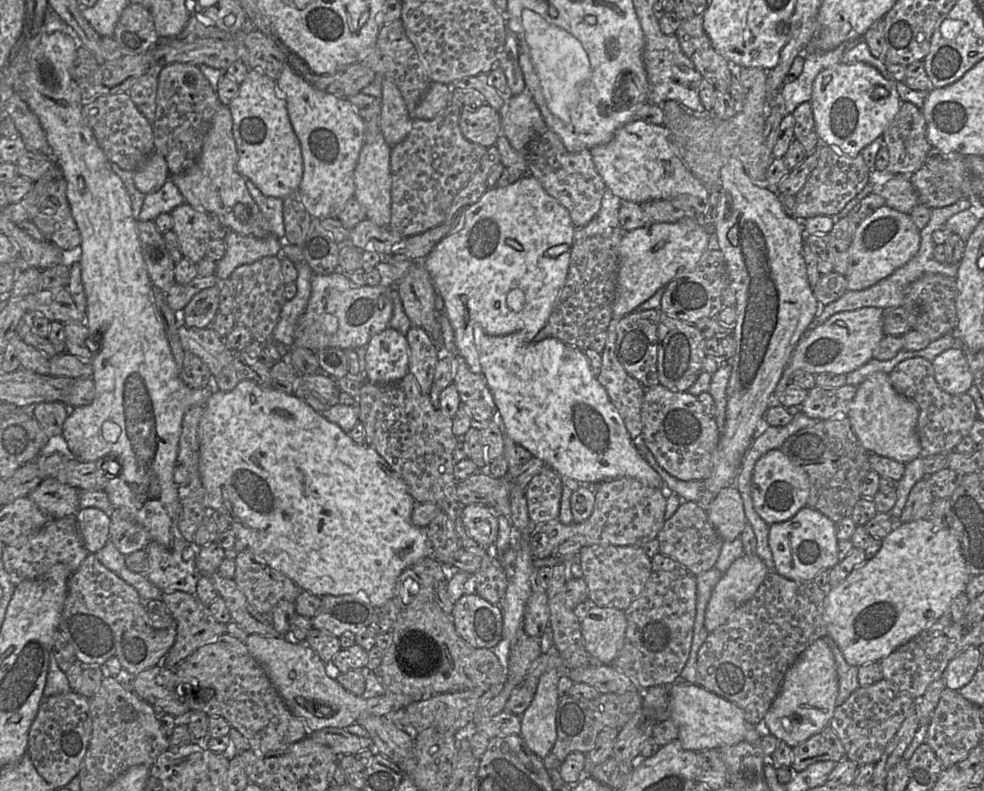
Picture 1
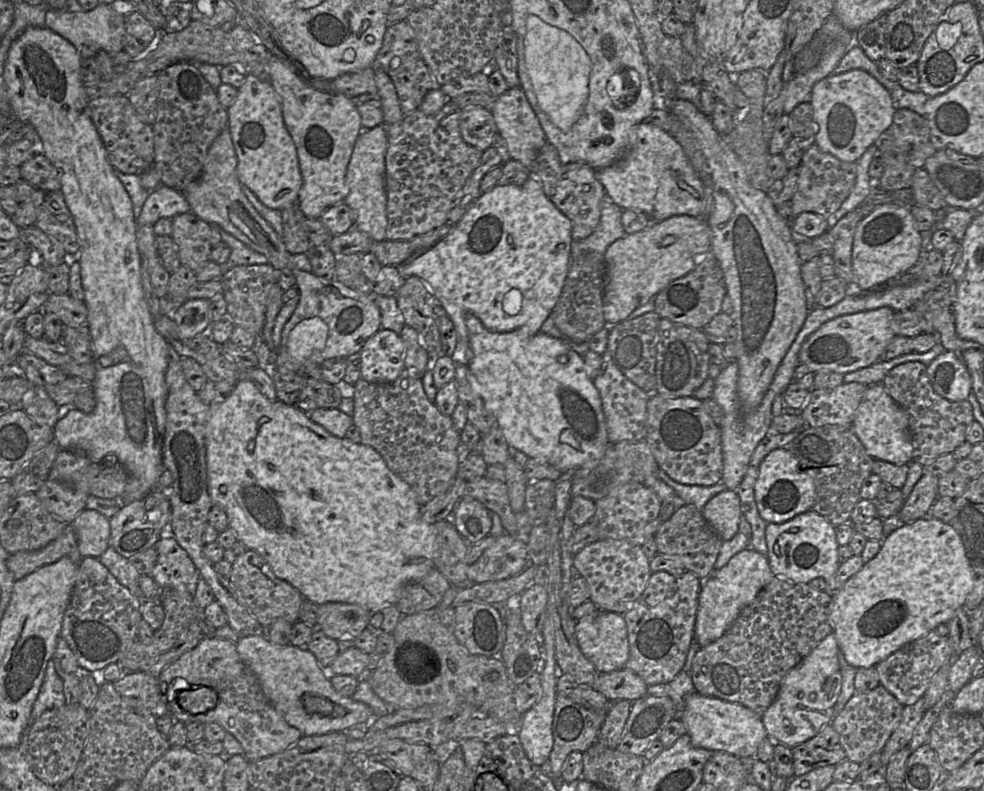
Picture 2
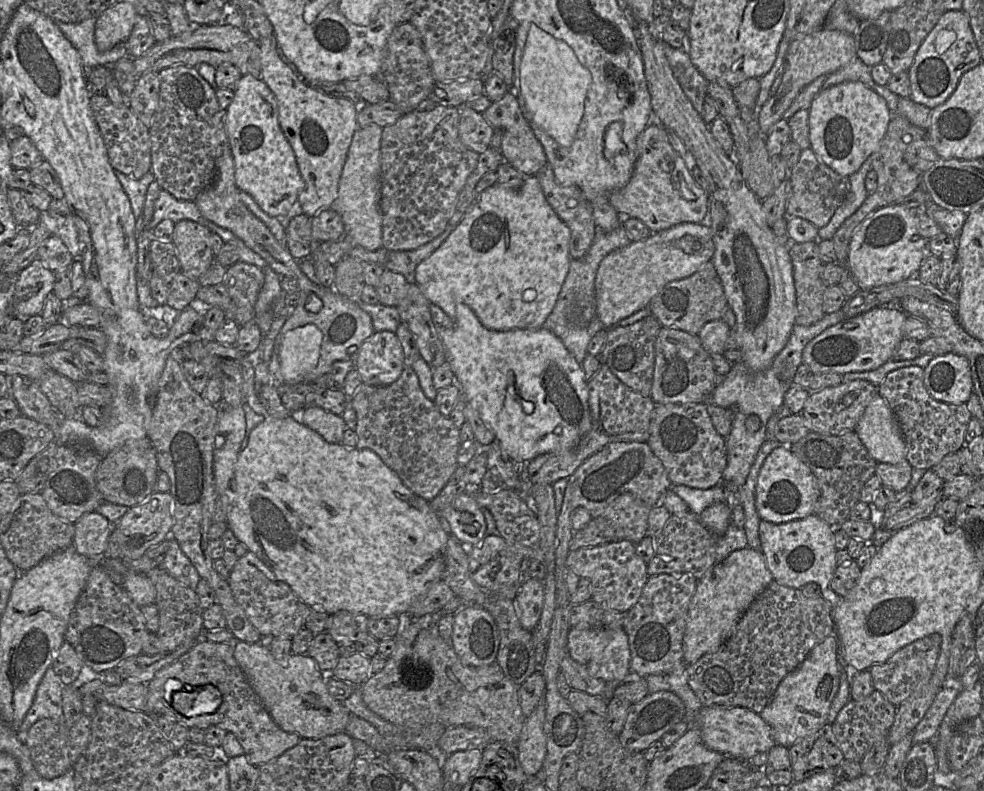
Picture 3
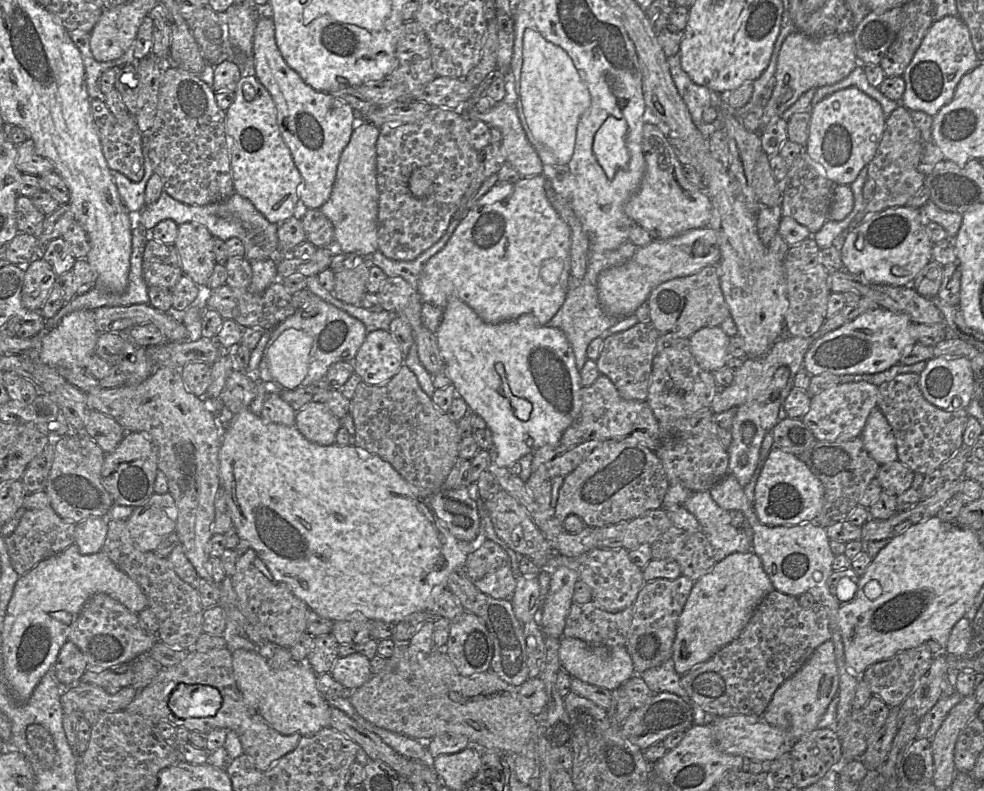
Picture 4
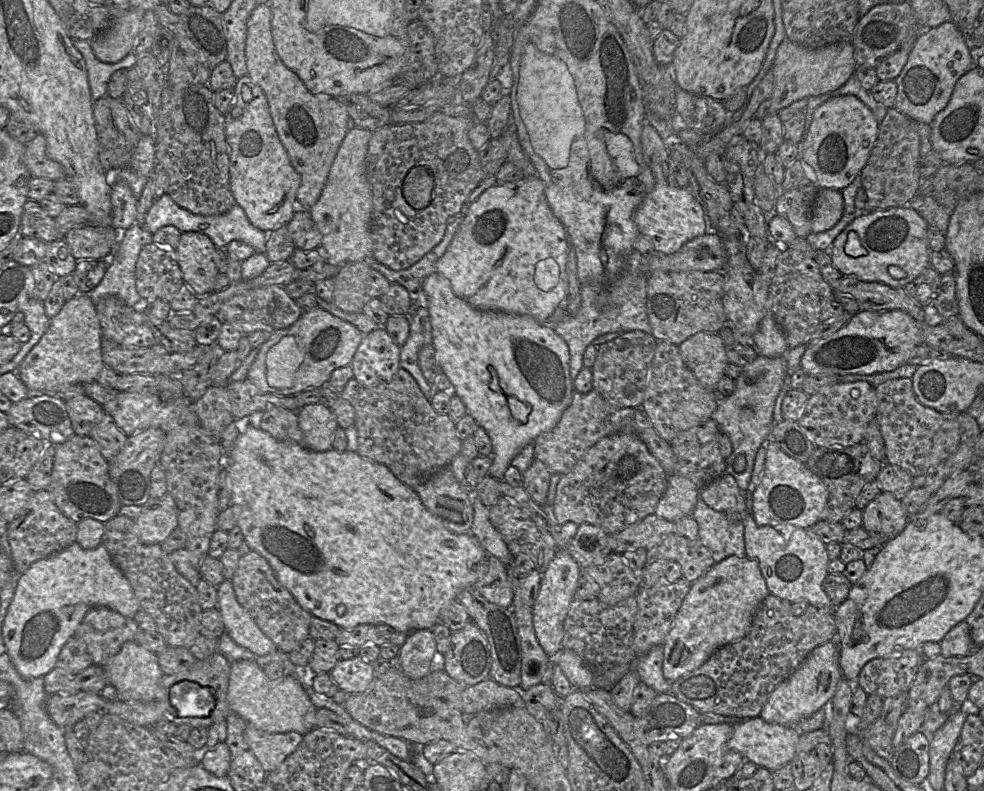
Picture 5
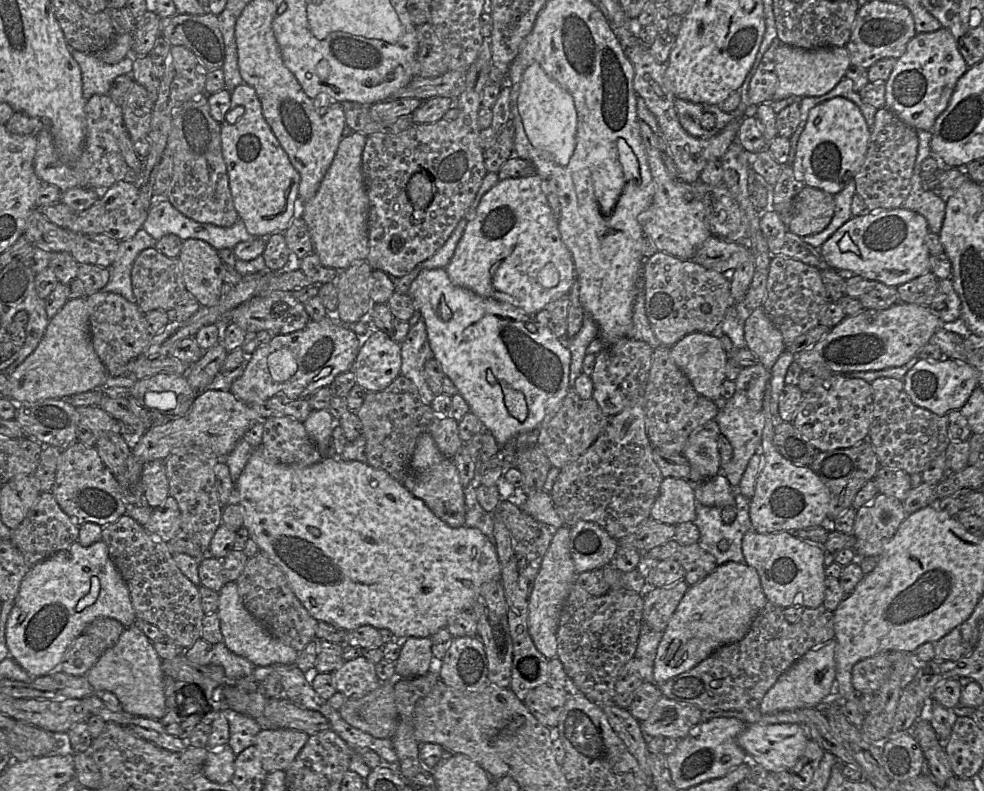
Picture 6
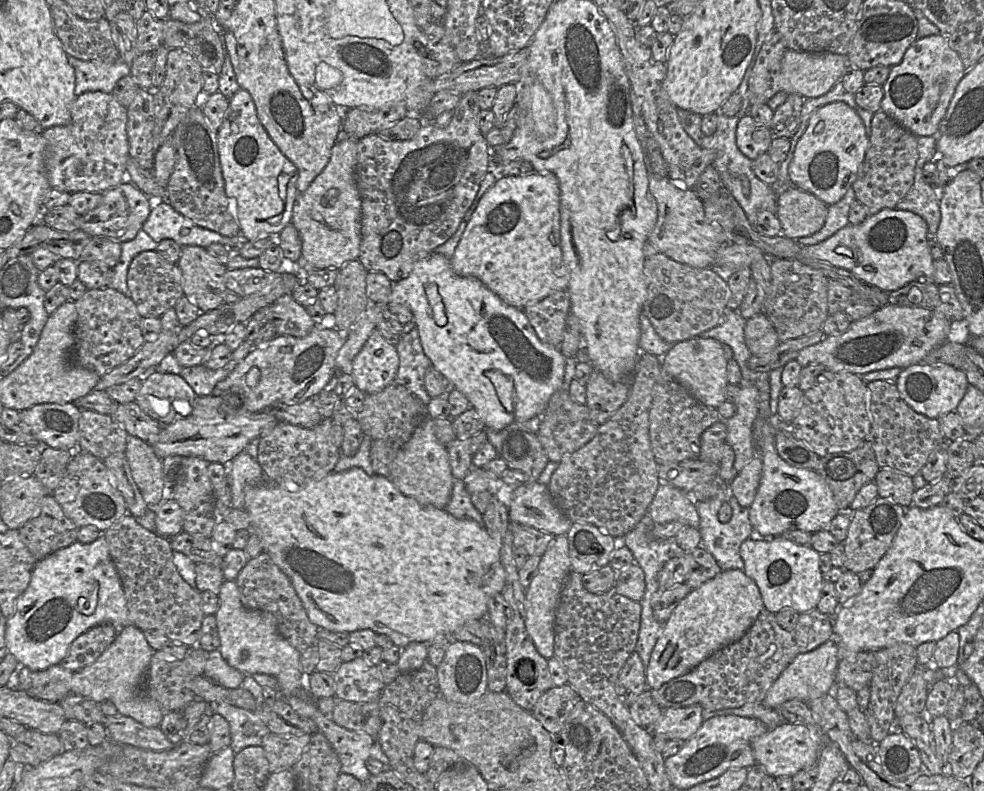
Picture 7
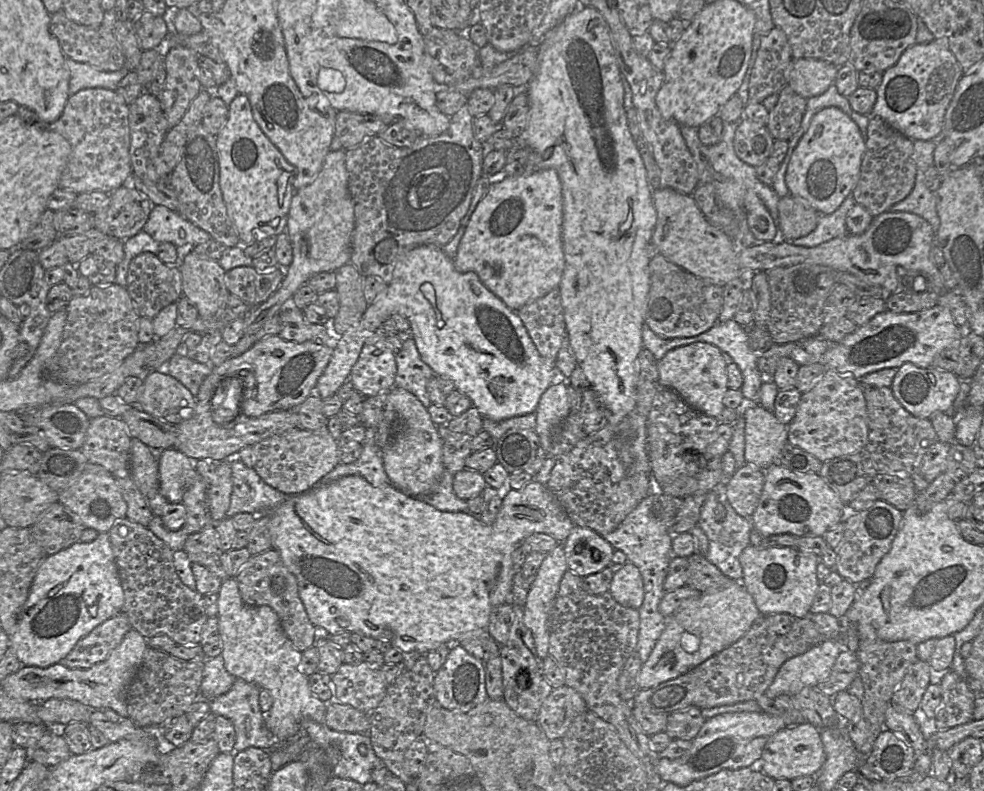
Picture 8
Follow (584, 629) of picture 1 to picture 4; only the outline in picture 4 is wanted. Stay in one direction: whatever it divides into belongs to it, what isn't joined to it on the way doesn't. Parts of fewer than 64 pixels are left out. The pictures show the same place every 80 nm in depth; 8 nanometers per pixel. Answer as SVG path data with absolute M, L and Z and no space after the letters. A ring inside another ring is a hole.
M573 637L560 639L559 659L562 669L571 677L614 690L634 674L634 665L626 646L594 646Z

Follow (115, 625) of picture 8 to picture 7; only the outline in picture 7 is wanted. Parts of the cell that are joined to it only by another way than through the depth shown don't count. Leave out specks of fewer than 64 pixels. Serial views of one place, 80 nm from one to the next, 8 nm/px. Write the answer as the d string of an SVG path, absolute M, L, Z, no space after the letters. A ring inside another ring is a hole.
M102 623L78 636L59 663L64 669L78 671L94 663L115 640L119 627Z

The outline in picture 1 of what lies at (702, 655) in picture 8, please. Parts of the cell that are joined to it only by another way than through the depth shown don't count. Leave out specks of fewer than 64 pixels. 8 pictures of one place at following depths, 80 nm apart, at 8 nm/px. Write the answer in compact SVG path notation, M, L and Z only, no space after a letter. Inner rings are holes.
M757 554L737 558L712 591L705 612L707 631L711 633L723 625L739 606L751 599L768 572Z

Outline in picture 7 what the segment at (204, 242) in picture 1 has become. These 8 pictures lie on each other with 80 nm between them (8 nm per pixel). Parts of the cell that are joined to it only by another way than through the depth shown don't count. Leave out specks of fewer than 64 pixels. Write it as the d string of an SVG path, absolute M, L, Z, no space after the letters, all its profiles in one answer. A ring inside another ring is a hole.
M183 246L177 263L182 273L182 288L201 312L214 310L224 303L226 266L201 246Z

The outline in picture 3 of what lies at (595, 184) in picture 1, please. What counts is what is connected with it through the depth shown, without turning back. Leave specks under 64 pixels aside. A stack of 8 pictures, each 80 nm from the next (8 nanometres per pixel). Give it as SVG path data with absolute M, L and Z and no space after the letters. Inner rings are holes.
M549 164L535 175L549 205L570 229L571 259L582 258L595 237L596 225L592 206L577 186L560 186Z

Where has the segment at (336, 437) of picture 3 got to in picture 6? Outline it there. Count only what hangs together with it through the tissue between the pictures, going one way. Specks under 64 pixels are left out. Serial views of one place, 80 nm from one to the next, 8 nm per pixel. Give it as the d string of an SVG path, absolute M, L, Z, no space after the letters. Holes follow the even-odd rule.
M312 410L303 421L309 438L323 455L331 454L331 436L337 424L327 410Z

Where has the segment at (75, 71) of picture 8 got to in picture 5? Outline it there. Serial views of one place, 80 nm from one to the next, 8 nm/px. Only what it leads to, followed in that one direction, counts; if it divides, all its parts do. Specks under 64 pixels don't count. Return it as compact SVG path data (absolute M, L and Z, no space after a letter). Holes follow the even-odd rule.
M72 39L72 43L84 58L93 101L107 96L108 82L115 71L130 69L134 67L137 62L138 57L131 52L117 63L104 63L94 55L91 41Z

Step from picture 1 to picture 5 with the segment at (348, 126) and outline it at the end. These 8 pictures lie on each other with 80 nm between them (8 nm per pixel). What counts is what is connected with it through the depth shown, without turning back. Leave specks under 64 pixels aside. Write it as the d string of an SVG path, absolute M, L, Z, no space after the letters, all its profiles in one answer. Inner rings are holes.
M258 4L247 23L245 57L248 76L267 97L277 134L290 163L301 177L296 197L308 211L319 200L338 149L348 132L350 116L344 105L327 94L312 94L298 75L280 59L271 32L269 4Z

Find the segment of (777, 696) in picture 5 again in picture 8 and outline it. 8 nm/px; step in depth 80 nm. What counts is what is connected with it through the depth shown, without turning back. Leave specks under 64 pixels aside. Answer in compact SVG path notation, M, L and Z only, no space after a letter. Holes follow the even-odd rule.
M825 640L806 653L789 659L766 690L766 696L794 696L805 687L817 687L828 679L840 653L837 641Z

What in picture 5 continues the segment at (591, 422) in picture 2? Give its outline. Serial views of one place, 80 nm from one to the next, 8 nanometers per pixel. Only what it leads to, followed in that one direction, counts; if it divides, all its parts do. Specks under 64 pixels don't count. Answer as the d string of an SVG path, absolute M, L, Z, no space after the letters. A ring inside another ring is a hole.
M434 272L430 274L421 289L428 298L428 311L430 314L432 327L432 345L435 349L435 358L440 365L442 372L448 377L452 384L452 395L458 396L467 409L467 413L481 426L489 435L492 445L492 465L488 471L488 475L501 480L505 471L511 464L513 458L528 444L534 443L536 438L553 429L561 418L562 413L571 404L574 392L573 381L570 376L570 352L568 345L554 330L553 325L542 324L529 316L521 316L518 314L504 313L487 313L478 311L464 301L459 299L452 288L448 279Z

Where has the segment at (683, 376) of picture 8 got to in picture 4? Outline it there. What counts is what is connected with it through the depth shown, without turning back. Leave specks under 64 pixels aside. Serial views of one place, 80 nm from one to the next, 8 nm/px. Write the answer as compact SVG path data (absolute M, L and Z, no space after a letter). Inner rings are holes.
M720 326L703 327L689 338L690 350L704 370L714 372L726 366L729 337Z

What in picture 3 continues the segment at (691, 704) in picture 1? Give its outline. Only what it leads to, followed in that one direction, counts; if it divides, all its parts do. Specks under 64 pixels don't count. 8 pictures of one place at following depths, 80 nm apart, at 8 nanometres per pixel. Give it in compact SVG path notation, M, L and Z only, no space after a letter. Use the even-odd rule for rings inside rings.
M703 706L695 725L708 748L737 759L749 760L758 753L768 752L776 744L771 727L759 714L745 707Z

